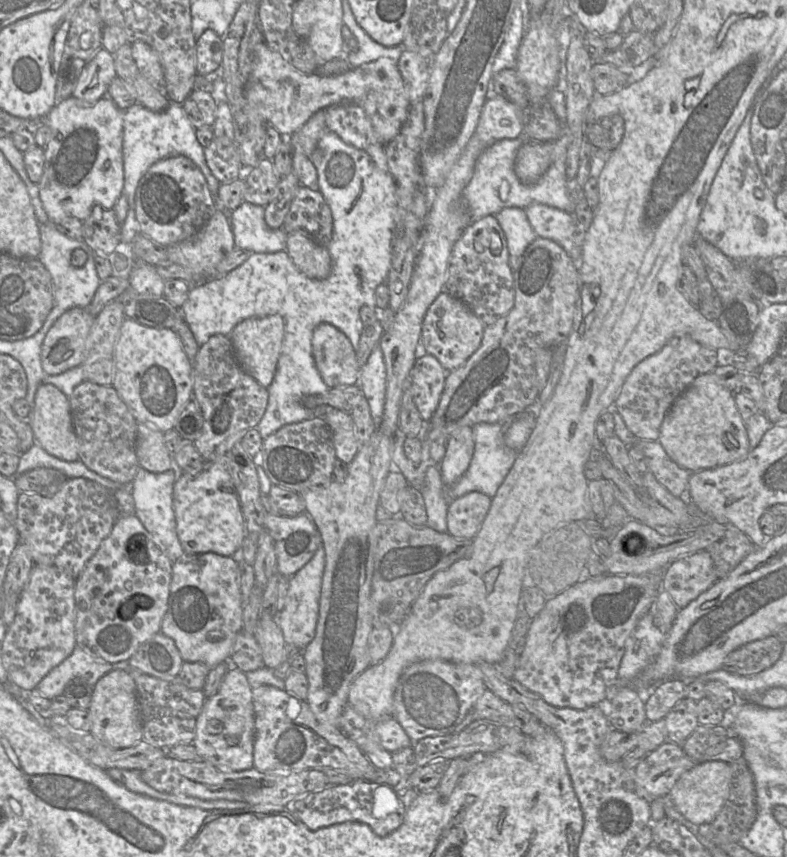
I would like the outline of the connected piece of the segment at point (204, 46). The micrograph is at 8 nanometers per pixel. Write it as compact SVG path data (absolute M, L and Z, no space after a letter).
M207 29L196 40L196 73L204 77L219 72L223 59L223 39Z

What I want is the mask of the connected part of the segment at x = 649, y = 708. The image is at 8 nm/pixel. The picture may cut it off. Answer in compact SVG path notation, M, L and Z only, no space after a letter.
M667 679L645 693L645 713L647 722L665 718L674 705L686 698L687 685L680 679Z

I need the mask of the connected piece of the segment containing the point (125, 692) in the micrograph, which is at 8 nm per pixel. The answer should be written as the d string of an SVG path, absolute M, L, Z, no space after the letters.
M116 669L100 678L93 688L87 711L91 719L90 733L101 744L111 749L122 749L143 741L137 687L129 671Z

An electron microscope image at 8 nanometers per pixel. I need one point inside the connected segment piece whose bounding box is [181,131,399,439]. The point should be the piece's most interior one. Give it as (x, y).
(357, 185)

